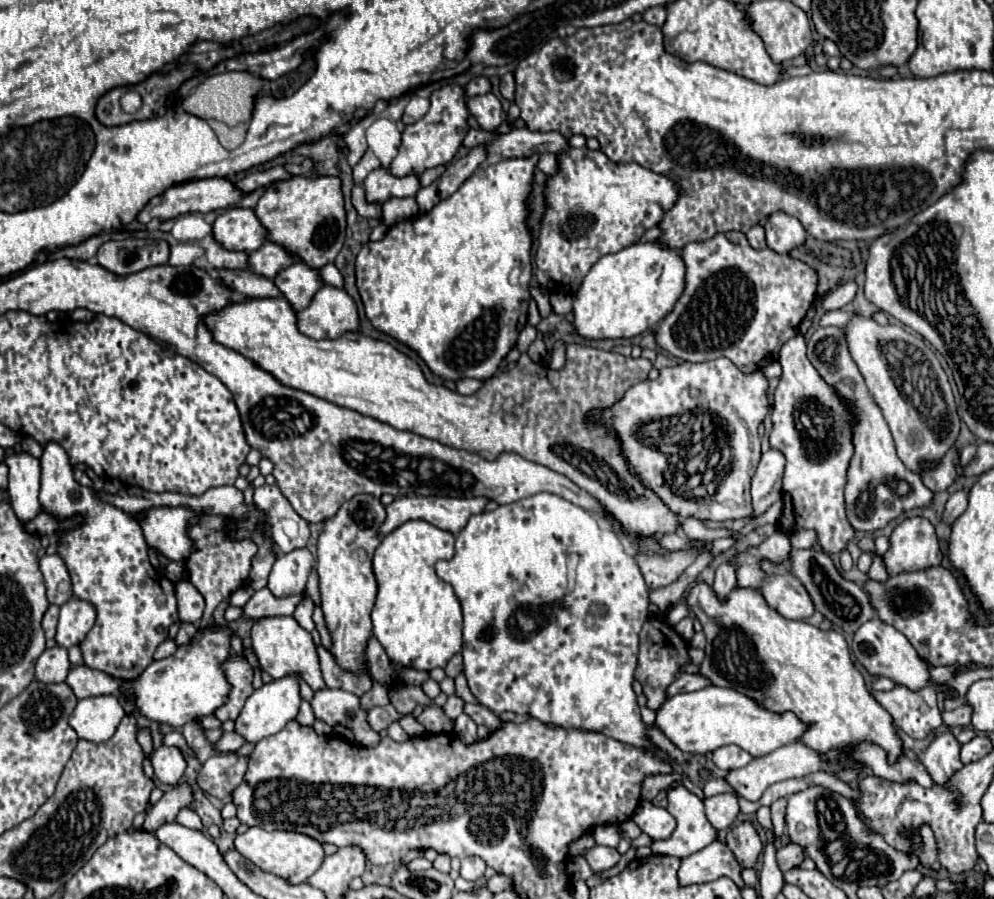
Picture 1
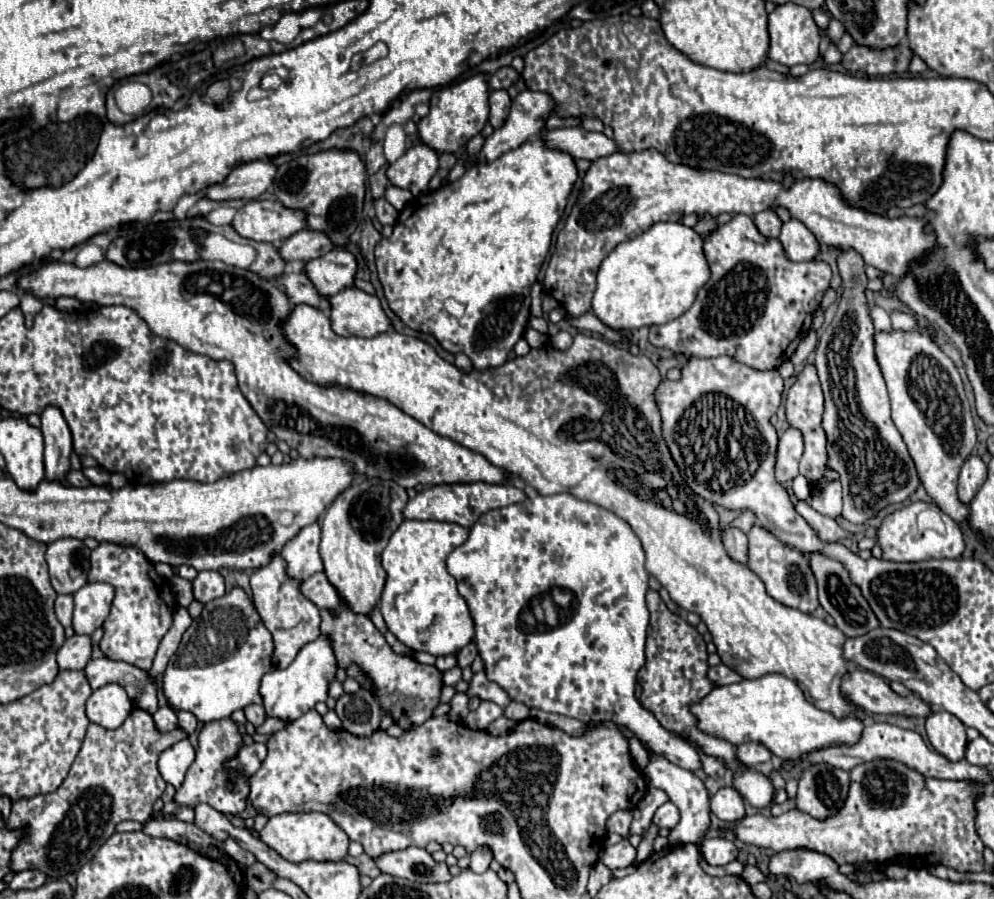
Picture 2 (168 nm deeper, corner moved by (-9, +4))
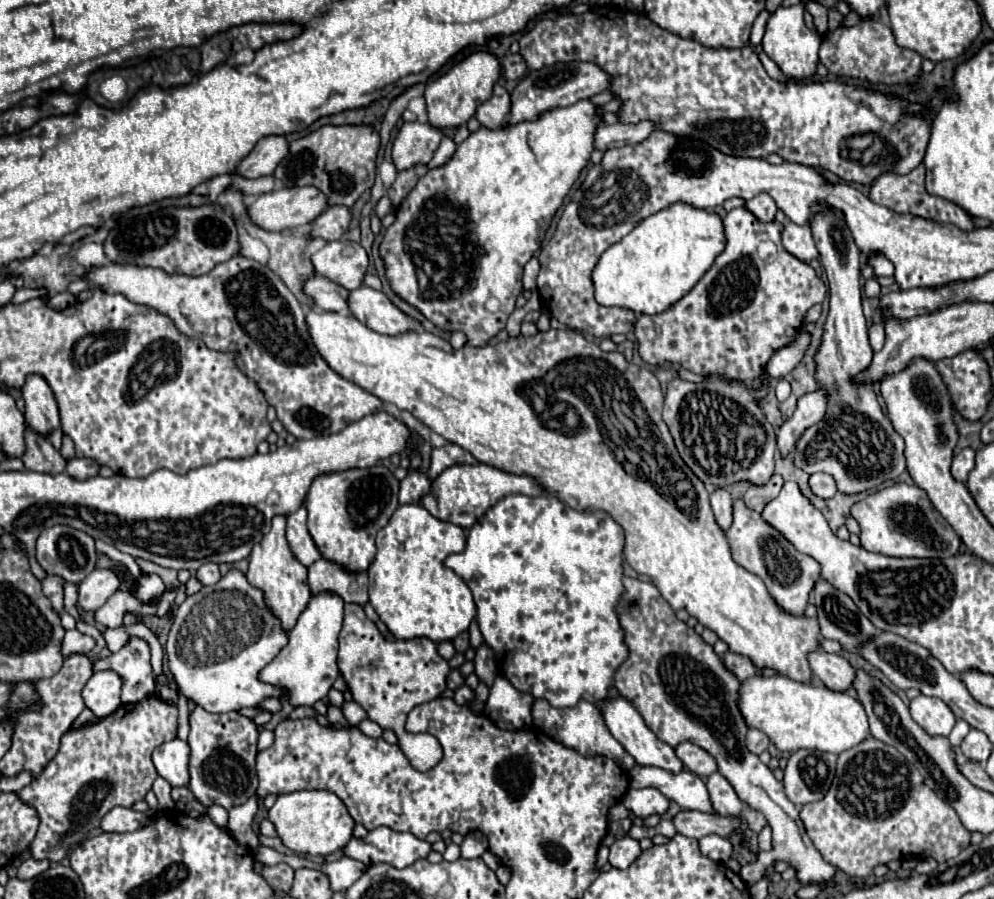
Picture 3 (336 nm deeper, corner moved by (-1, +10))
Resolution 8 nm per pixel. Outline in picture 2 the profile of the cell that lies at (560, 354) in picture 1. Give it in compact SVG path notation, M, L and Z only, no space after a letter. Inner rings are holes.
M559 332L559 334L551 336L549 340L551 340L551 346L553 346L553 348L559 348L559 350L567 350L567 348L571 346L571 342L573 342L573 336L571 336L569 332Z

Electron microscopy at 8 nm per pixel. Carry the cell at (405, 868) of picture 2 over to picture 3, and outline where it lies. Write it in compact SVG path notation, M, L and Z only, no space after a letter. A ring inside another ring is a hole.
M385 826L371 830L365 838L351 838L343 848L345 856L363 862L365 866L373 864L391 864L395 868L407 868L413 862L427 858L431 844L415 838L409 832L387 830Z

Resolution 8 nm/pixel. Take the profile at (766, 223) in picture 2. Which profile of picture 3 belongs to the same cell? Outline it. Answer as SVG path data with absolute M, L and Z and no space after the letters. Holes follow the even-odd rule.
M767 194L755 196L751 202L745 204L745 208L747 208L759 222L773 222L773 220L775 220L777 206L775 206L775 202L773 202Z

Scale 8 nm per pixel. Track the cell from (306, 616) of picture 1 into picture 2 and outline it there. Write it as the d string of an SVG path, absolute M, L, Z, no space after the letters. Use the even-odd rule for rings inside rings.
M345 608L345 612L339 612L337 616L333 616L329 610L321 610L321 632L331 638L337 662L343 670L347 670L351 664L357 664L361 668L361 672L371 682L379 708L387 712L397 726L401 726L403 730L411 730L433 716L433 710L441 702L441 670L421 664L411 656L395 654L385 636L371 622L371 618L365 614L355 614L349 608Z

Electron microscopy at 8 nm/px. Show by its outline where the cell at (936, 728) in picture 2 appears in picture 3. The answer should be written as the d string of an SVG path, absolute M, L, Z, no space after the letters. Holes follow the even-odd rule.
M919 694L909 704L911 718L929 734L929 736L949 736L955 726L955 714L951 708L939 700Z

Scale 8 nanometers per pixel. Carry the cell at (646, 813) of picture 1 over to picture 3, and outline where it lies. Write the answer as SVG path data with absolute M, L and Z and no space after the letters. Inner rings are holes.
M641 788L641 790L629 790L623 798L623 804L629 812L633 812L637 818L645 820L651 814L665 814L669 810L669 798L663 796L655 788Z

